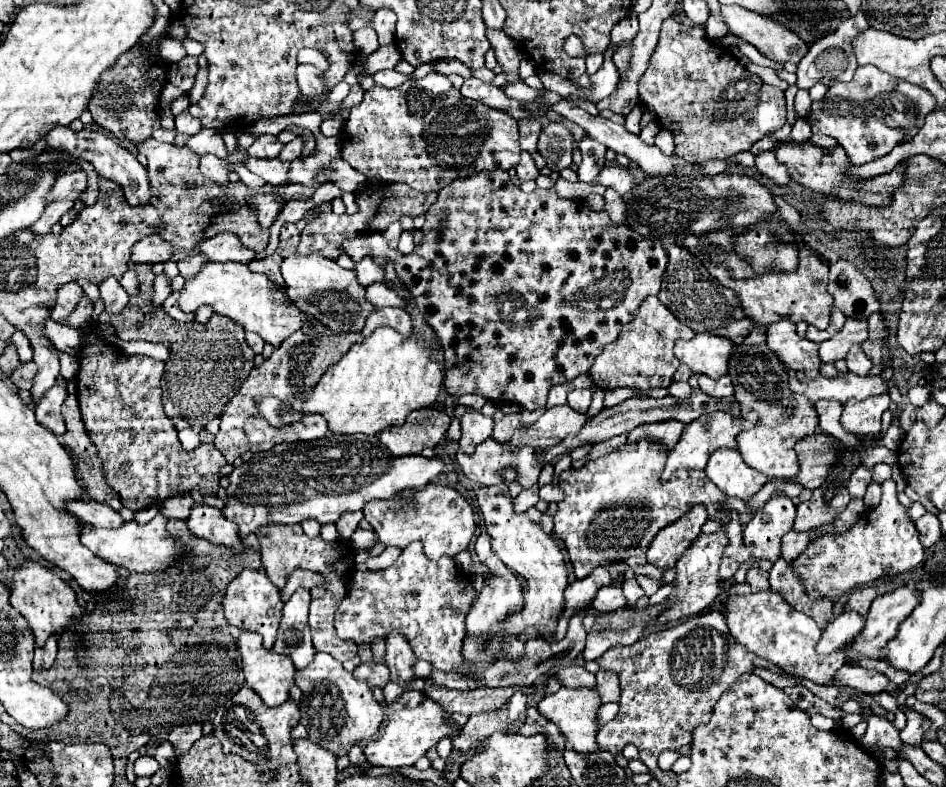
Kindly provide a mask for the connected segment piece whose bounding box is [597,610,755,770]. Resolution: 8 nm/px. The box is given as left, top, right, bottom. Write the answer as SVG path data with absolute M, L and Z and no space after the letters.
M711 610L701 616L693 616L673 628L661 630L657 634L649 634L641 640L637 640L631 646L613 646L603 656L607 660L615 660L611 670L617 672L621 680L621 700L619 700L619 714L615 720L601 726L597 734L597 742L603 750L613 752L615 756L621 754L623 746L635 744L639 748L641 760L649 770L657 768L657 756L663 750L679 750L681 746L687 746L691 742L693 730L699 724L709 722L713 706L721 698L721 694L745 672L753 672L753 658L749 650L745 650L741 644L737 644L729 636L729 628L725 624L723 612Z

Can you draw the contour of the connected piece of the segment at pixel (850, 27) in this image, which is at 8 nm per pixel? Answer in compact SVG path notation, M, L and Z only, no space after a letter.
M857 12L855 16L851 16L851 18L847 18L845 22L841 22L839 28L837 28L833 34L829 34L829 36L817 40L815 44L811 44L809 52L807 52L807 54L803 56L803 60L797 64L797 72L795 72L795 74L797 74L797 88L809 90L809 88L815 86L817 82L821 82L821 84L825 84L825 86L833 86L835 82L849 82L849 80L853 78L855 70L857 70L857 60L855 60L851 42L853 42L853 38L855 38L861 30L865 30L865 28L869 28L867 18L865 18L863 12Z

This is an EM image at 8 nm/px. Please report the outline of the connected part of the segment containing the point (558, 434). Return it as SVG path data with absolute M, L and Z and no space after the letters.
M555 406L545 410L545 414L531 428L517 428L509 446L553 446L581 430L581 426L589 422L587 414L579 414L569 406Z

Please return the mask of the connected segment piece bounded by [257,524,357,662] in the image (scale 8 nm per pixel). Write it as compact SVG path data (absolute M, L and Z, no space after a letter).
M299 524L297 526L261 526L261 530L257 530L257 538L261 544L261 558L263 558L265 572L275 582L277 588L281 588L287 582L289 574L297 568L321 572L325 582L321 586L315 586L309 590L311 592L309 626L311 626L315 650L327 652L339 662L345 662L345 660L357 656L357 646L353 642L349 644L349 642L341 640L333 626L333 614L337 612L341 600L347 596L347 582L349 582L351 570L355 566L353 544L343 542L343 540L339 540L339 544L331 544L331 542L325 542L321 536L307 538Z

